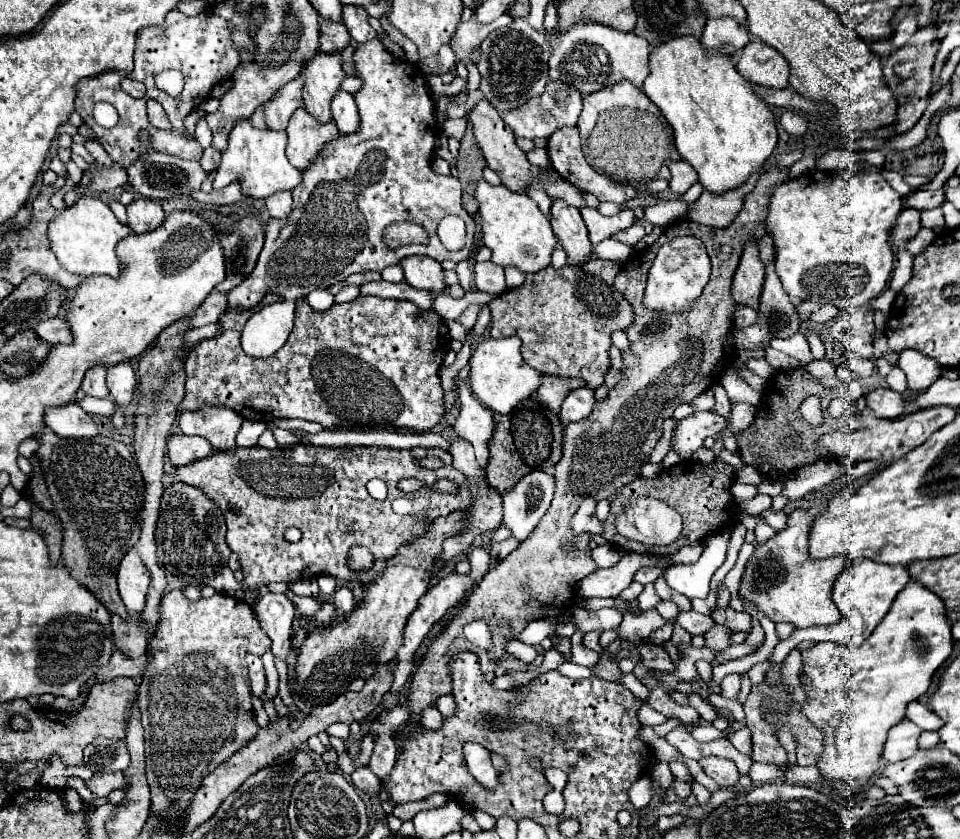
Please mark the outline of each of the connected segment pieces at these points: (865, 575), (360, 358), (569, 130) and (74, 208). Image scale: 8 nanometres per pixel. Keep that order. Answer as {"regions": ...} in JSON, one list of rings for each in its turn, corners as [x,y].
{"regions":[[[[863,559],[859,565],[847,565],[845,571],[837,577],[835,585],[833,585],[833,603],[839,607],[841,611],[841,621],[835,625],[827,625],[827,627],[809,627],[809,629],[797,629],[787,641],[777,643],[771,661],[773,663],[781,663],[791,649],[797,647],[799,641],[833,641],[833,643],[841,643],[841,645],[851,645],[851,647],[859,647],[877,627],[877,623],[885,617],[885,613],[889,611],[895,595],[909,583],[909,571],[905,571],[905,567],[901,565],[883,565],[877,563],[873,559]]],[[[267,295],[257,307],[249,311],[225,311],[219,319],[223,333],[213,339],[197,343],[185,363],[187,389],[179,411],[201,409],[205,405],[225,405],[237,411],[249,421],[271,423],[281,417],[305,419],[321,423],[325,429],[355,429],[355,431],[379,431],[379,429],[411,429],[431,431],[443,419],[443,389],[439,379],[439,367],[449,351],[449,329],[435,311],[419,309],[409,301],[381,299],[381,297],[357,297],[349,303],[333,305],[327,311],[313,311],[305,299],[297,299],[295,327],[287,343],[271,357],[249,357],[241,349],[239,337],[247,319],[269,303],[279,301],[277,295]]],[[[563,127],[563,129],[557,129],[557,131],[549,137],[547,153],[549,153],[549,159],[551,159],[553,169],[555,169],[565,181],[573,183],[579,191],[593,193],[599,201],[627,203],[627,201],[631,201],[631,199],[637,197],[637,191],[635,191],[631,185],[623,185],[623,183],[619,183],[619,181],[613,181],[613,179],[607,177],[607,175],[597,173],[597,171],[585,161],[583,153],[581,153],[581,141],[579,141],[579,131],[577,131],[577,127]]],[[[81,195],[77,203],[65,207],[57,213],[57,217],[49,223],[49,249],[55,253],[61,267],[69,273],[77,273],[83,277],[89,275],[119,275],[119,259],[115,255],[115,245],[123,237],[131,235],[127,225],[121,225],[113,211],[101,201],[91,195]]]]}

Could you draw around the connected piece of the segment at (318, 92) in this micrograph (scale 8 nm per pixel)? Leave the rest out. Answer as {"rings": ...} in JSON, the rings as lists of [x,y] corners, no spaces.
{"rings":[[[317,51],[311,59],[303,63],[301,77],[305,79],[303,85],[303,103],[305,109],[321,123],[331,119],[329,103],[333,95],[339,91],[339,85],[345,77],[341,69],[341,55],[325,55]]]}

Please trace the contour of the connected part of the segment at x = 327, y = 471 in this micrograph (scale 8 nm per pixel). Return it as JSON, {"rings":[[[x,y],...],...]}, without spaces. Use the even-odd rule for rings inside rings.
{"rings":[[[293,445],[279,449],[233,449],[215,451],[211,457],[199,459],[184,467],[173,469],[178,480],[199,487],[205,491],[227,515],[227,543],[233,553],[239,555],[243,585],[257,593],[259,587],[273,581],[299,581],[319,575],[331,575],[343,581],[357,579],[367,585],[385,571],[385,561],[397,553],[399,545],[419,537],[429,519],[449,515],[457,509],[465,509],[471,503],[469,489],[463,485],[465,475],[461,475],[451,465],[451,455],[441,449],[413,449],[413,451],[393,451],[375,447],[313,447],[313,445]],[[423,457],[437,457],[443,461],[439,469],[425,469],[419,463]],[[379,477],[387,481],[389,495],[385,501],[375,501],[367,493],[367,481]],[[401,479],[419,479],[423,487],[415,493],[399,491]],[[441,479],[457,483],[457,493],[437,493],[433,485]],[[397,497],[429,499],[429,507],[423,519],[417,515],[399,515],[393,511],[393,501]],[[289,527],[301,529],[303,537],[299,543],[289,543],[285,531]],[[353,547],[367,547],[375,555],[375,565],[371,569],[351,571],[347,567],[347,555]]]}

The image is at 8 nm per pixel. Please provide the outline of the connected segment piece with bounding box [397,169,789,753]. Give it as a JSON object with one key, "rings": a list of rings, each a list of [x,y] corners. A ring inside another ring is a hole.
{"rings":[[[773,169],[769,173],[763,173],[755,189],[745,197],[739,215],[725,229],[715,229],[691,219],[681,219],[661,233],[657,243],[669,243],[671,239],[681,235],[695,235],[707,247],[713,269],[711,279],[689,311],[669,315],[661,311],[647,311],[641,305],[647,273],[655,251],[639,251],[621,267],[619,275],[615,277],[615,287],[635,309],[635,321],[625,331],[631,341],[631,347],[623,351],[627,379],[619,381],[613,391],[609,391],[607,399],[597,403],[585,419],[565,425],[563,457],[555,465],[555,495],[547,513],[541,517],[533,533],[507,559],[497,563],[489,571],[489,575],[485,575],[485,579],[481,579],[481,583],[473,589],[473,595],[469,595],[465,603],[461,603],[459,613],[445,621],[445,625],[429,645],[407,691],[409,719],[403,723],[403,733],[397,735],[397,753],[401,753],[401,745],[409,737],[409,733],[413,733],[413,727],[421,723],[423,711],[427,707],[433,707],[439,697],[451,695],[451,677],[445,663],[453,655],[453,651],[457,653],[469,649],[475,651],[479,659],[497,659],[497,655],[505,653],[505,643],[509,641],[495,631],[495,623],[499,619],[509,619],[513,627],[513,637],[517,637],[525,627],[523,617],[527,599],[539,599],[541,603],[555,603],[557,599],[563,599],[559,601],[559,607],[569,609],[573,603],[571,599],[575,597],[577,583],[597,569],[587,549],[589,535],[573,535],[569,529],[569,519],[579,509],[585,497],[607,497],[611,501],[623,485],[637,479],[641,467],[649,461],[653,447],[663,435],[663,421],[673,415],[677,405],[689,403],[691,399],[713,387],[721,379],[721,371],[727,371],[735,361],[735,347],[727,343],[729,329],[733,327],[733,313],[739,307],[737,303],[733,303],[731,297],[733,273],[737,269],[745,241],[757,241],[767,233],[767,199],[775,191],[775,187],[789,179],[787,173],[787,169]],[[569,541],[573,543],[571,553],[561,549],[563,543]],[[475,619],[483,619],[487,625],[493,625],[493,647],[489,651],[469,643],[463,635],[463,627]]]}

